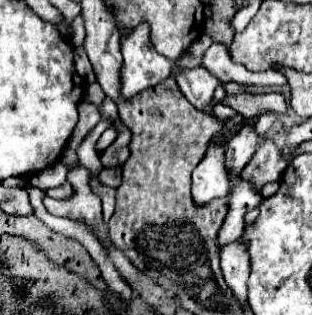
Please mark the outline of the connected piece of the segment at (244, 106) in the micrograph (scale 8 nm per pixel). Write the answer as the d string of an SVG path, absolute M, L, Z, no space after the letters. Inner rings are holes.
M246 94L246 96L232 96L224 98L222 104L232 106L234 110L242 112L246 120L258 120L264 114L286 116L288 104L282 94Z

